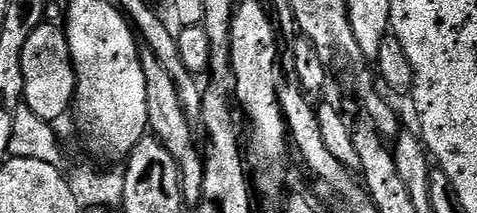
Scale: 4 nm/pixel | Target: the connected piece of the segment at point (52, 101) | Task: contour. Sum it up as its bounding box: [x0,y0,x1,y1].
[23,21,76,121]

